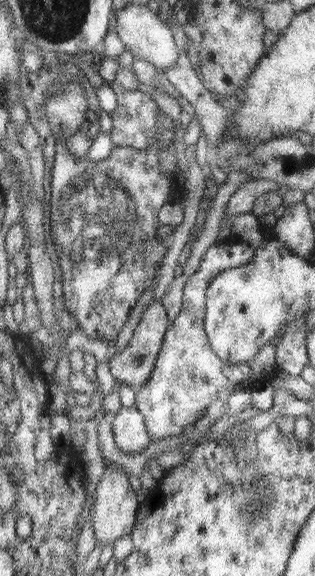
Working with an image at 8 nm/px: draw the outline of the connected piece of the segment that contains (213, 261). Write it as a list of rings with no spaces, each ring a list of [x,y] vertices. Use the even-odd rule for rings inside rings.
[[[216,238],[202,257],[196,272],[188,280],[183,295],[182,311],[166,332],[163,349],[156,361],[150,380],[137,393],[136,406],[146,417],[146,426],[154,441],[161,439],[165,443],[170,443],[183,438],[184,434],[191,430],[194,421],[200,418],[200,414],[208,415],[207,407],[216,398],[220,398],[221,391],[225,391],[225,389],[231,391],[252,390],[262,383],[271,382],[280,373],[281,369],[277,363],[280,336],[276,336],[272,342],[268,342],[268,345],[252,361],[254,375],[250,373],[234,375],[234,373],[230,373],[231,364],[223,361],[212,350],[205,330],[206,301],[208,301],[206,293],[208,293],[211,281],[226,269],[248,265],[254,259],[254,253],[255,248],[248,243],[224,243]],[[256,369],[258,369],[258,376],[256,376]]]

